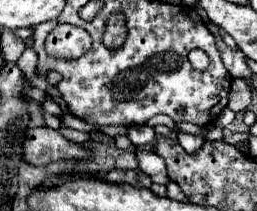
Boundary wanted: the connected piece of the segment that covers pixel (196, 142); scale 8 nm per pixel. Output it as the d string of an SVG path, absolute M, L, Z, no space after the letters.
M179 133L179 143L181 143L181 147L187 151L187 153L197 153L201 147L203 147L203 143L205 143L205 139L201 137L201 135L189 135L189 133Z

